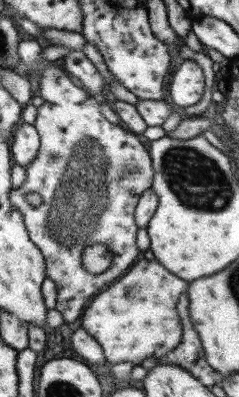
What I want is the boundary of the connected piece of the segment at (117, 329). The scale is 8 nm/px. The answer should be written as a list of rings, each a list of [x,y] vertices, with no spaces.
[[[155,259],[137,261],[108,289],[93,297],[83,311],[80,327],[95,338],[105,361],[112,365],[130,362],[134,366],[150,357],[159,359],[177,349],[181,324],[175,304],[177,296],[186,293],[187,285]]]

